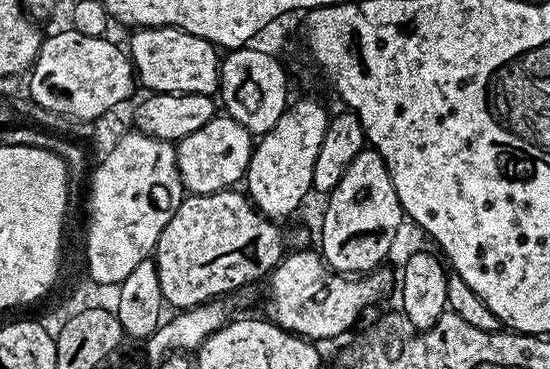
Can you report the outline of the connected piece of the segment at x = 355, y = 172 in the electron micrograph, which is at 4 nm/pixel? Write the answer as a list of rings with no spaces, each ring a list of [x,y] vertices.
[[[365,147],[326,199],[319,246],[324,261],[345,275],[362,275],[379,268],[398,235],[402,219],[406,217],[381,153]]]

